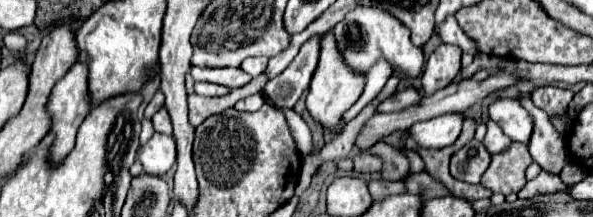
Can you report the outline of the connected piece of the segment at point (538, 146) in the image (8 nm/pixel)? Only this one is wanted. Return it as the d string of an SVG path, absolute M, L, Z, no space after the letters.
M529 96L521 98L521 104L527 106L535 118L535 130L529 142L533 162L537 162L545 172L561 172L561 168L569 162L567 138L553 128L547 114L535 110L535 104L529 100Z

